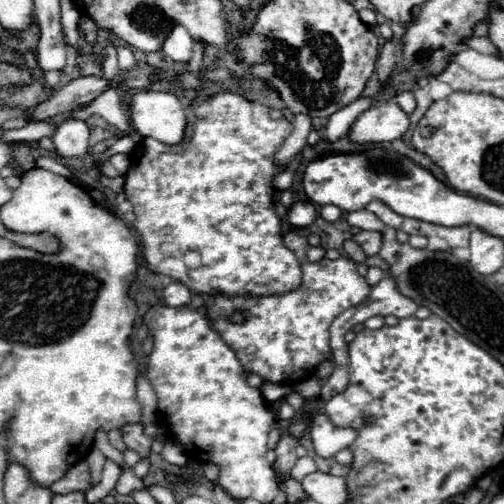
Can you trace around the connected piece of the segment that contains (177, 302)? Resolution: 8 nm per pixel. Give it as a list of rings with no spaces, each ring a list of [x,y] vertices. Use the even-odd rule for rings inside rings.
[[[171,282],[163,288],[163,302],[167,306],[187,306],[191,302],[191,290],[181,282]]]

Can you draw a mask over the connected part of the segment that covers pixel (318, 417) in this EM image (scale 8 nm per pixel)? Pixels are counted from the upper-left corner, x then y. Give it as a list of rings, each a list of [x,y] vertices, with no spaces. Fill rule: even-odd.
[[[319,408],[311,420],[311,440],[315,452],[323,458],[335,456],[339,450],[347,448],[355,440],[357,432],[351,428],[337,428],[325,412]]]

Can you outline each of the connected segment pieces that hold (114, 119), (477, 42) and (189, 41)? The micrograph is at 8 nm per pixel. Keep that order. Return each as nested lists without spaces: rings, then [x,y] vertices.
[[[109,88],[107,92],[103,92],[99,98],[95,98],[91,104],[87,104],[87,108],[83,110],[77,110],[73,114],[73,118],[79,118],[79,120],[87,120],[91,114],[99,114],[103,116],[109,124],[113,124],[115,128],[123,130],[125,134],[131,134],[137,142],[141,140],[141,136],[137,132],[131,130],[129,126],[129,120],[127,120],[127,114],[123,112],[121,108],[121,102],[119,102],[119,94],[115,88]]]
[[[469,38],[465,40],[465,46],[481,52],[481,54],[497,54],[497,48],[491,44],[489,38]]]
[[[173,24],[169,36],[165,38],[161,52],[173,58],[175,62],[189,62],[191,52],[193,52],[193,38],[189,36],[185,28],[181,28],[181,24]]]

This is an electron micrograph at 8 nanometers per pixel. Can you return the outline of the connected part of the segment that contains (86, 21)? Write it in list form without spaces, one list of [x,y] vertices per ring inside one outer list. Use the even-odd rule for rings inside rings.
[[[81,16],[81,20],[79,20],[79,30],[85,34],[85,38],[87,38],[87,42],[95,42],[95,38],[97,38],[97,24],[89,18],[89,16]]]

